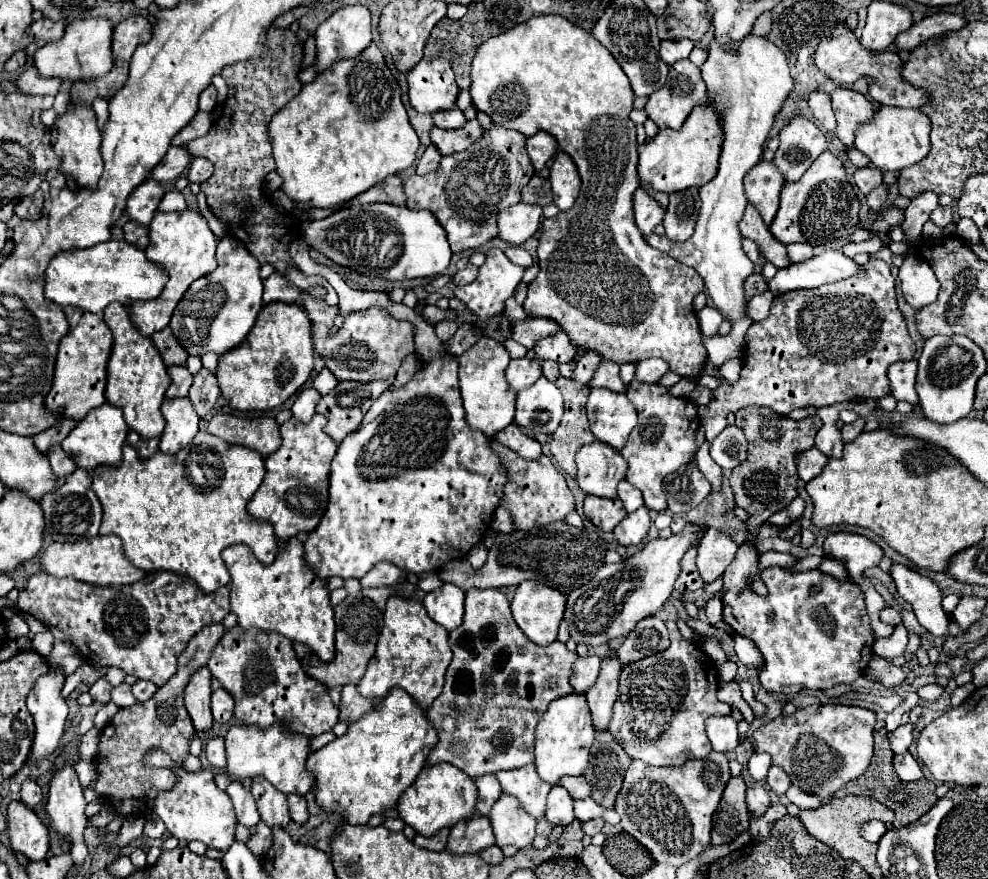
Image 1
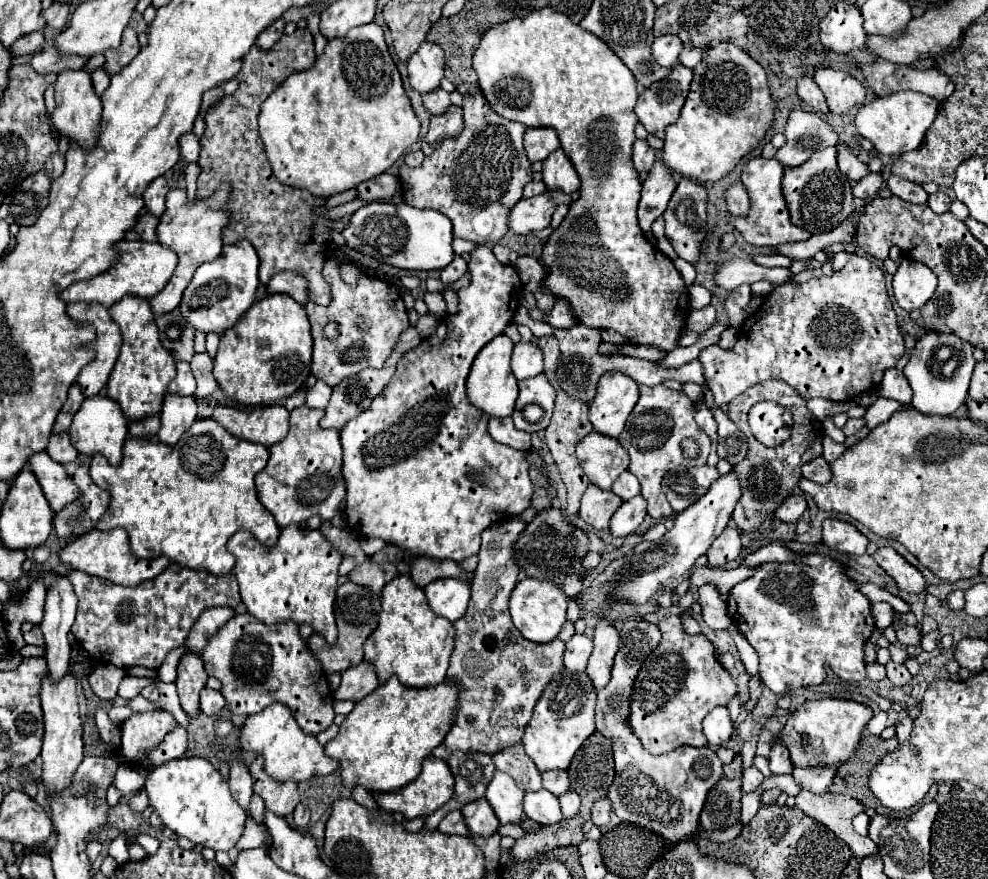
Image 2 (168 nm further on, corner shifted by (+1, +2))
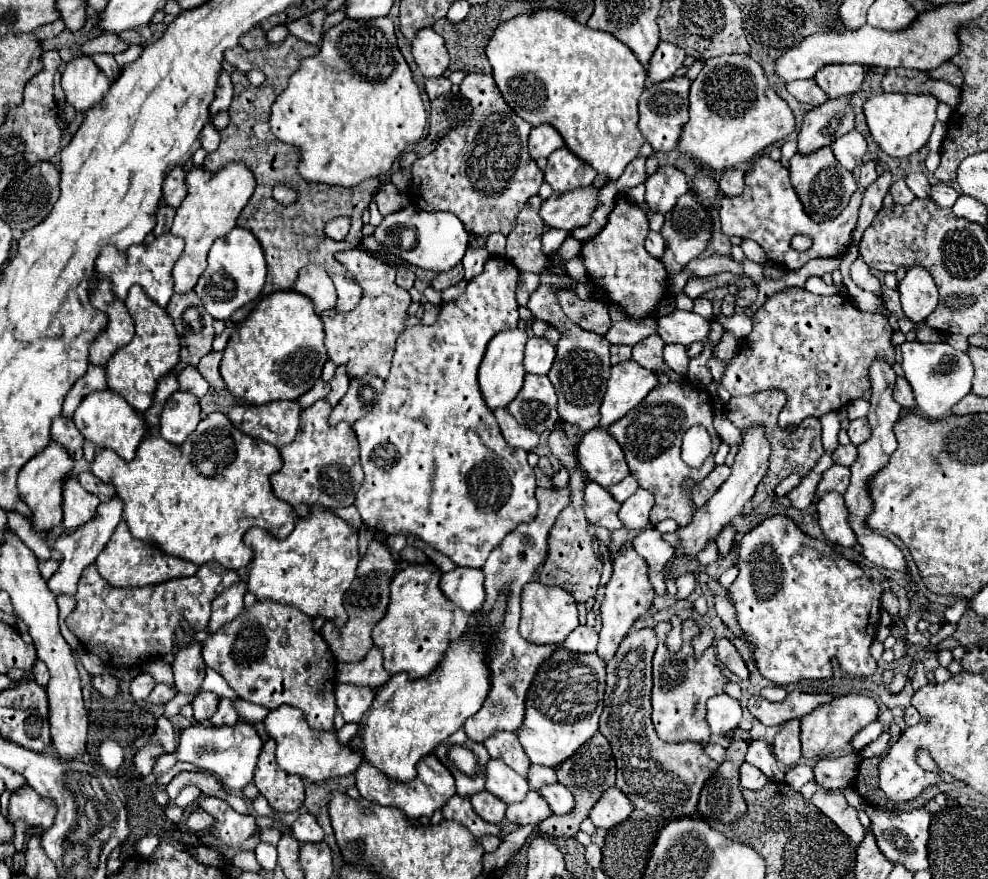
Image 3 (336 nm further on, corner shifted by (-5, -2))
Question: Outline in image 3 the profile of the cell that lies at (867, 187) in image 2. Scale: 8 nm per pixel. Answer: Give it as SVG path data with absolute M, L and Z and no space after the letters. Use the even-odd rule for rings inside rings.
M867 161L867 163L863 163L863 167L859 169L859 187L861 187L861 189L869 187L869 185L877 179L875 167L877 167L875 161Z

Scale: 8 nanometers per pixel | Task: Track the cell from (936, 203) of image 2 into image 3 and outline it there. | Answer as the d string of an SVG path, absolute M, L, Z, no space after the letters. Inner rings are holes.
M935 183L931 187L931 199L939 205L939 207L953 207L953 203L957 201L957 191L949 185L949 183Z

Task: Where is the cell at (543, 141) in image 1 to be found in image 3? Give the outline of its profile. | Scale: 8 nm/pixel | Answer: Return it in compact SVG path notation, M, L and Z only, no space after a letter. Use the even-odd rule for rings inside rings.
M537 125L529 133L529 153L533 159L549 157L555 149L563 147L563 137L551 125Z

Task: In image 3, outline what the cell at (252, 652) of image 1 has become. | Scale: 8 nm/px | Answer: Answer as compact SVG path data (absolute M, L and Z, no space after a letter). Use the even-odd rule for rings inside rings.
M271 599L257 601L253 607L243 609L239 617L225 623L205 639L203 659L207 667L215 669L241 699L269 709L277 709L281 705L293 705L303 709L311 727L321 731L333 729L333 715L337 711L335 695L333 695L335 657L329 651L329 645L321 637L321 633L313 629L313 619L309 615L303 615L303 611L275 603Z

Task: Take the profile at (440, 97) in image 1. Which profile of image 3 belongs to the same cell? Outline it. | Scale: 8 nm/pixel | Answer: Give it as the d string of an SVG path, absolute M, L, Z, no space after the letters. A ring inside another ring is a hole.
M433 27L419 29L419 35L413 39L413 57L423 73L423 77L439 77L449 67L449 53L445 39L433 31Z

